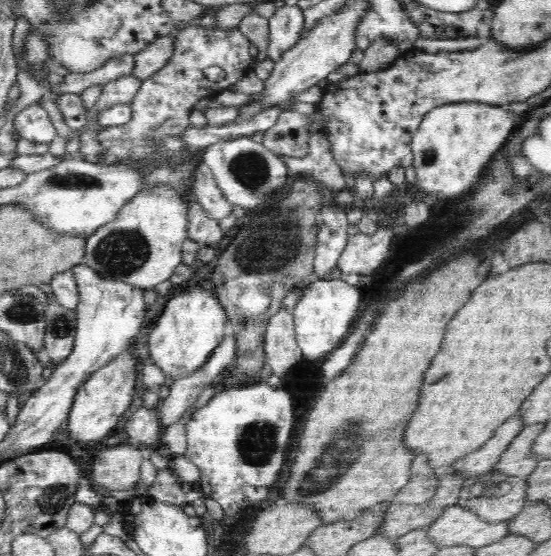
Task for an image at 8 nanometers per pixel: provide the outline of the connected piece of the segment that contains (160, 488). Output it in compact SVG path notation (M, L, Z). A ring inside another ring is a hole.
M169 468L159 470L157 480L149 485L149 489L151 490L150 495L156 501L176 504L181 508L203 497L201 492L183 492L180 478Z

